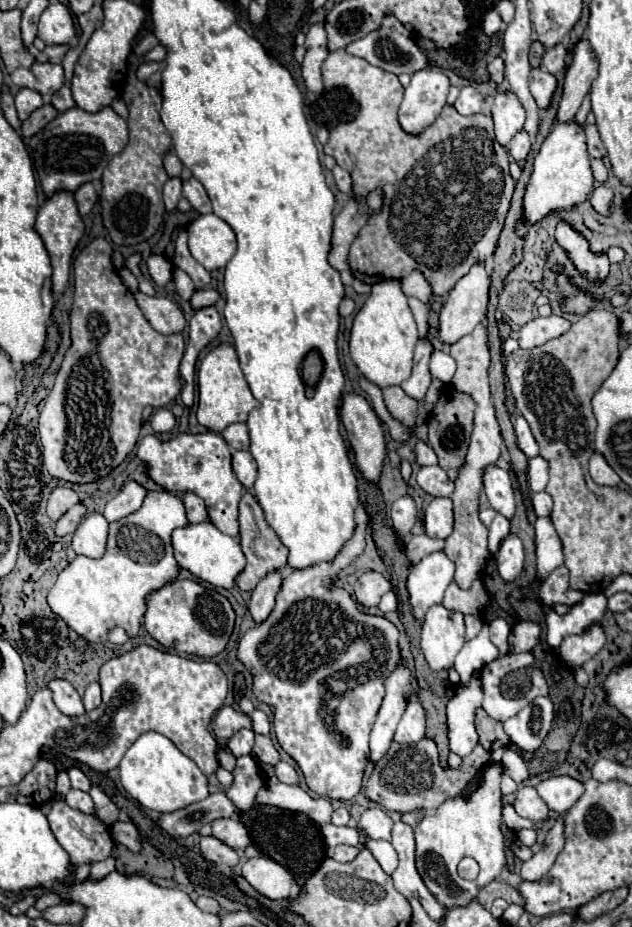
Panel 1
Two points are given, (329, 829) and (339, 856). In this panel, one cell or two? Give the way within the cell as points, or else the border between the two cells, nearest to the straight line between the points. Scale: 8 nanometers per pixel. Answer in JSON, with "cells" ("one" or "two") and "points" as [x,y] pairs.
{"cells":"two","points":[[331,851],[340,844],[355,846],[356,848],[359,848],[361,851]]}

